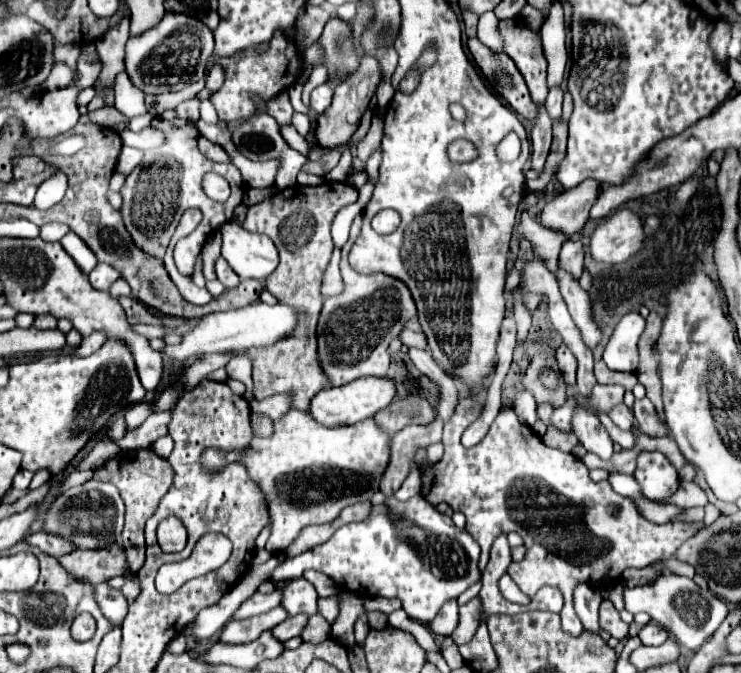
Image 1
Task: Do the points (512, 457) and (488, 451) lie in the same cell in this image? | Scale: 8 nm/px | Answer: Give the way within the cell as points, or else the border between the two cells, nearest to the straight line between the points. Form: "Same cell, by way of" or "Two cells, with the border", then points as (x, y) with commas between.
Same cell, by way of (502, 455)

